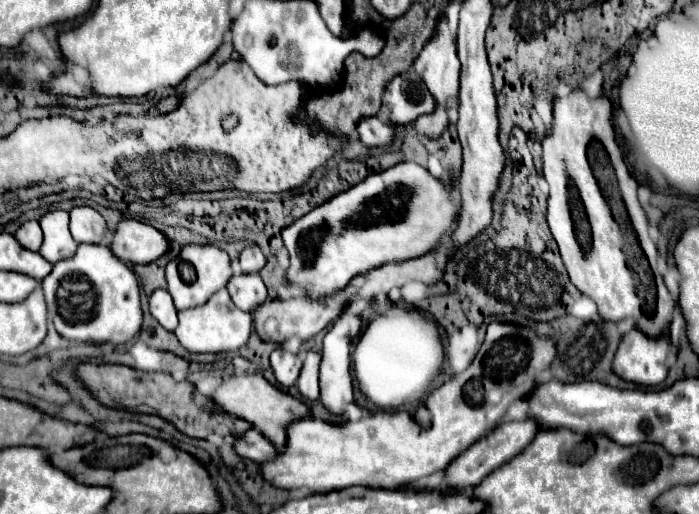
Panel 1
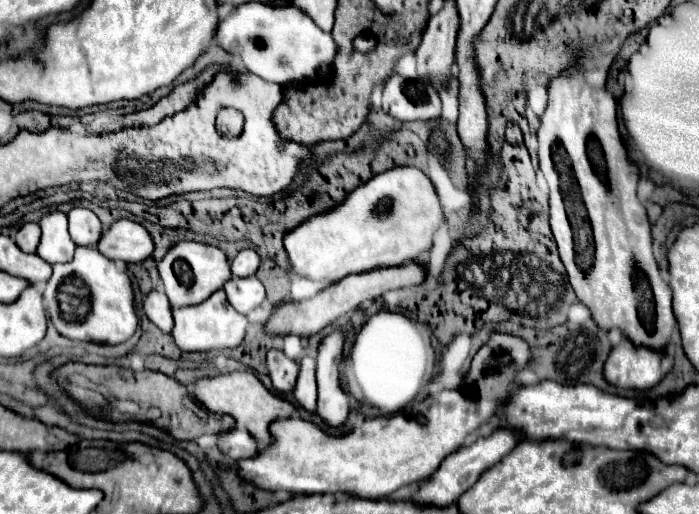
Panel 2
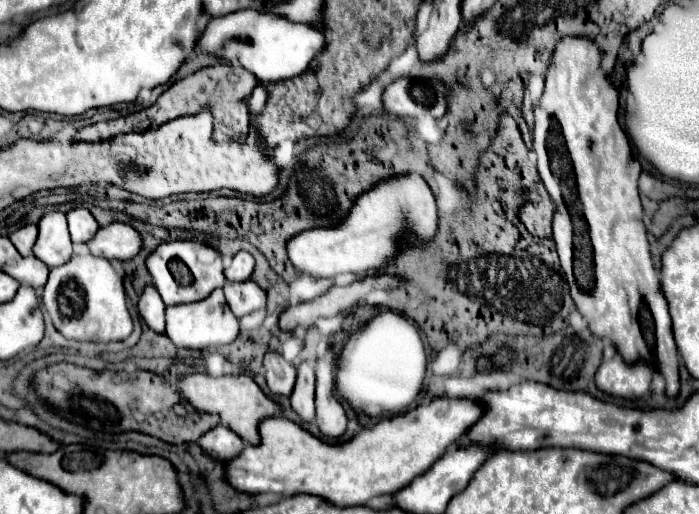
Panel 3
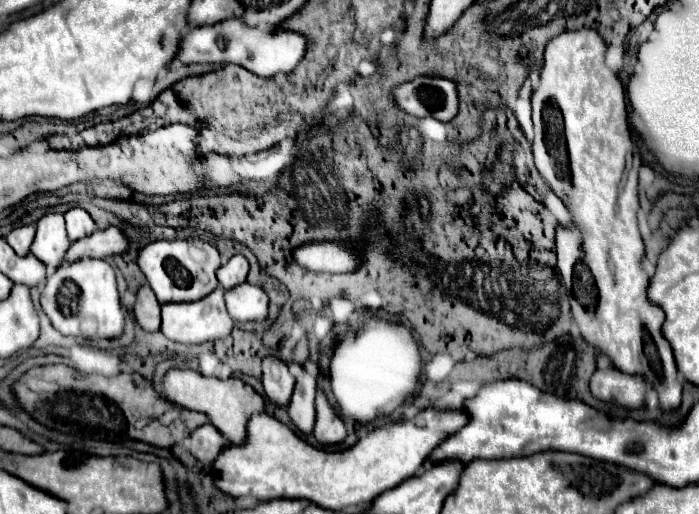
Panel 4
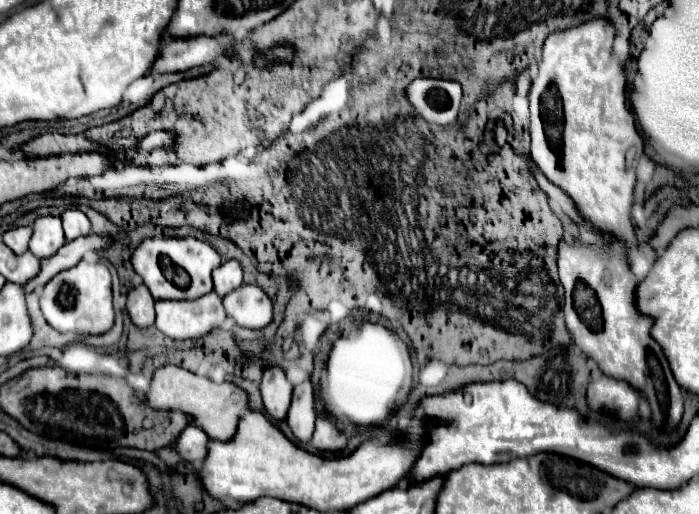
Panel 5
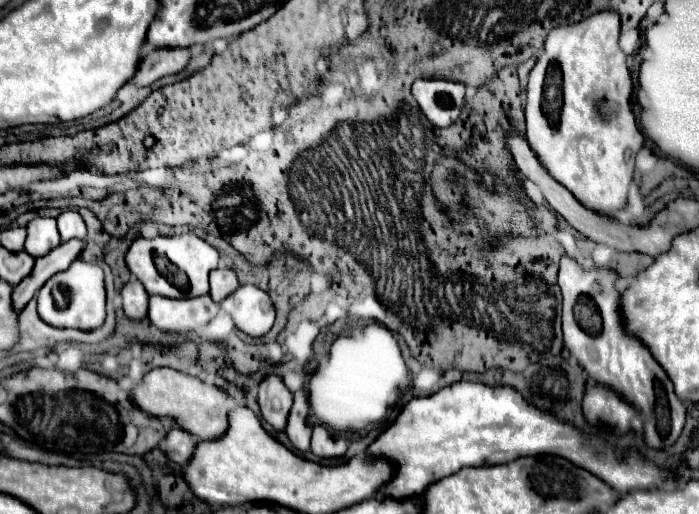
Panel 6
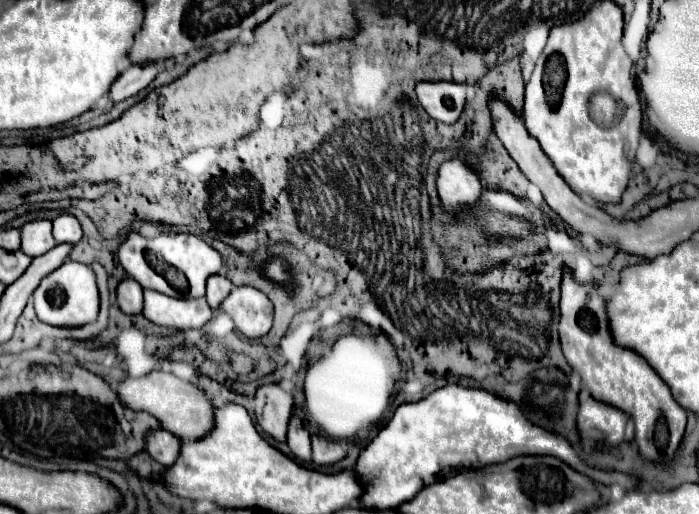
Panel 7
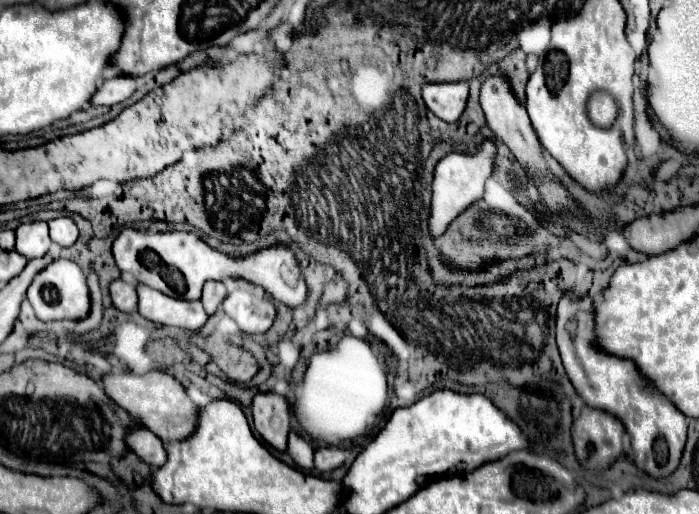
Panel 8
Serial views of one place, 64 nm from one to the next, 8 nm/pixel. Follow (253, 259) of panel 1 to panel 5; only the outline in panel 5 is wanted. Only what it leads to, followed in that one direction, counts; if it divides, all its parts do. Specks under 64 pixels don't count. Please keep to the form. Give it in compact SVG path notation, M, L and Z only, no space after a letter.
M228 260L212 272L214 290L220 296L226 296L228 292L232 292L234 288L238 288L242 284L242 276L244 276L242 264L238 260Z

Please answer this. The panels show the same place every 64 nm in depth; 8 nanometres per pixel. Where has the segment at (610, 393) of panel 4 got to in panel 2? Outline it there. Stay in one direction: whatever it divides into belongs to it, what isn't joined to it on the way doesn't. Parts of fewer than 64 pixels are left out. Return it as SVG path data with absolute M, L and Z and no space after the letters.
M624 338L610 354L604 366L604 376L614 386L648 390L662 378L662 350L652 350L632 344Z

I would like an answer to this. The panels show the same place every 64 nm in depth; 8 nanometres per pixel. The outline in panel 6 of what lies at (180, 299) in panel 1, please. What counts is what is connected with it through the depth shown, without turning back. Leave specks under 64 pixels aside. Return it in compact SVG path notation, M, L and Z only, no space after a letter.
M194 234L156 236L152 240L136 238L126 254L126 264L150 296L196 298L208 294L208 274L218 266L218 252Z

